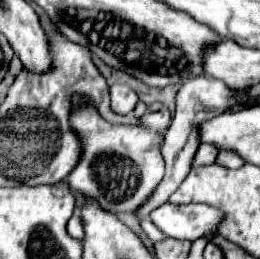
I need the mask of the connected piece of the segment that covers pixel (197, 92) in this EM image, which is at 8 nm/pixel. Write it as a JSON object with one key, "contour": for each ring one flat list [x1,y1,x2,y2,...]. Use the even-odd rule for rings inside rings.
{"contour":[[193,78,193,80,187,80,187,82,181,84,181,88,179,88,179,92,175,96,175,116,173,116,173,122,171,122,171,126,169,126,169,130,165,134,165,142,163,142,163,158,165,158,165,166,167,166,165,178,153,190,153,194,147,198,147,202,143,202,135,210,137,218,143,218,151,210,155,210,157,206,165,204,169,200,169,196,177,190,177,186,183,182,183,178,189,174,193,154,197,150,193,126,197,126,199,122,203,122,207,118,213,118,215,114,225,112,231,104,235,104,233,98,231,98,231,92,233,92,231,88,227,88,223,82,213,80,213,78]]}

